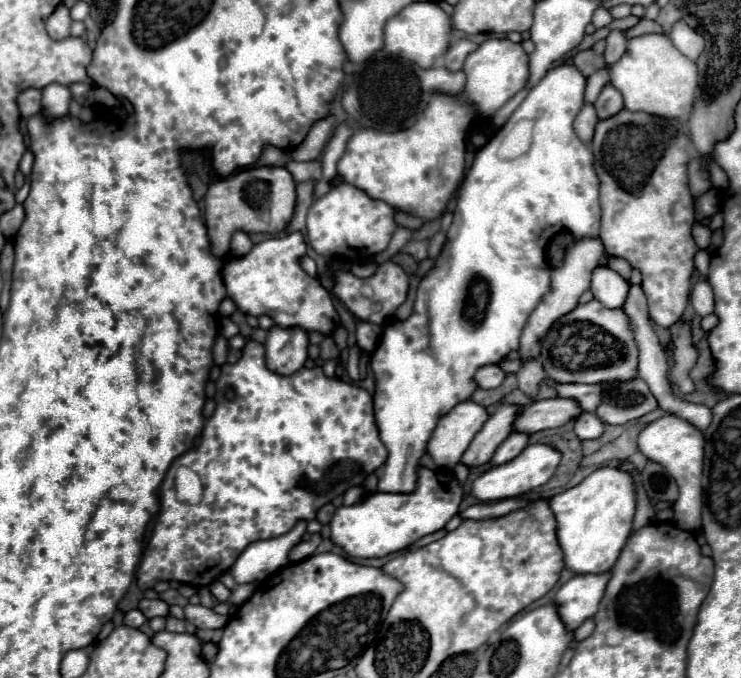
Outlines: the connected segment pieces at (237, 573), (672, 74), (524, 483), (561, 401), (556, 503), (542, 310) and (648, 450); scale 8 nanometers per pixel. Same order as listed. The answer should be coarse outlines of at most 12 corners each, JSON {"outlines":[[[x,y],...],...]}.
{"outlines":[[[307,521],[269,541],[255,541],[229,573],[237,583],[275,575],[289,563]],[[667,35],[609,65],[625,109],[689,117],[697,65]],[[549,445],[513,461],[471,483],[477,501],[519,497],[547,483],[561,461]],[[575,399],[533,401],[519,413],[515,431],[561,427],[583,409]],[[601,467],[549,499],[565,567],[615,565],[633,477]],[[599,239],[567,247],[551,291],[529,315],[521,361],[537,359],[549,327],[579,305],[599,265]],[[665,415],[637,437],[669,469],[675,523],[701,529],[703,435]]]}

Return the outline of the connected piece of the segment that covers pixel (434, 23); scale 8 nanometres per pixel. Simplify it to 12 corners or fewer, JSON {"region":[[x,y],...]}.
{"region":[[431,1],[385,25],[385,51],[433,67],[451,43],[451,17]]}

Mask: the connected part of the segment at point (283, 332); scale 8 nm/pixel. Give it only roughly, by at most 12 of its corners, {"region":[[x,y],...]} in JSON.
{"region":[[271,327],[265,363],[279,375],[305,365],[309,335]]}

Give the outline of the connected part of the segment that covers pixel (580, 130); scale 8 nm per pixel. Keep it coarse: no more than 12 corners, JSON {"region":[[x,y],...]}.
{"region":[[583,103],[575,133],[583,143],[593,139],[597,125],[595,107]]}

